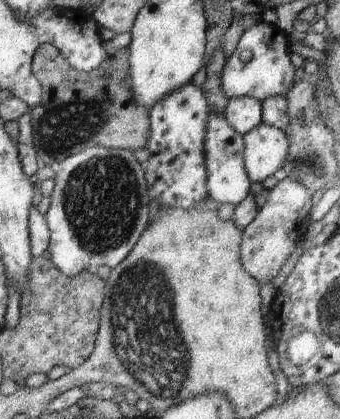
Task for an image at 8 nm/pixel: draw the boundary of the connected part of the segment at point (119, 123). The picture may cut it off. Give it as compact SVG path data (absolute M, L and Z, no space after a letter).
M42 44L33 55L29 72L40 81L43 94L42 104L33 108L34 145L39 168L56 167L71 155L79 154L93 147L108 149L139 150L147 146L150 137L150 114L148 108L137 104L132 89L128 47L117 50L115 56L108 56L94 71L75 70L52 44Z

